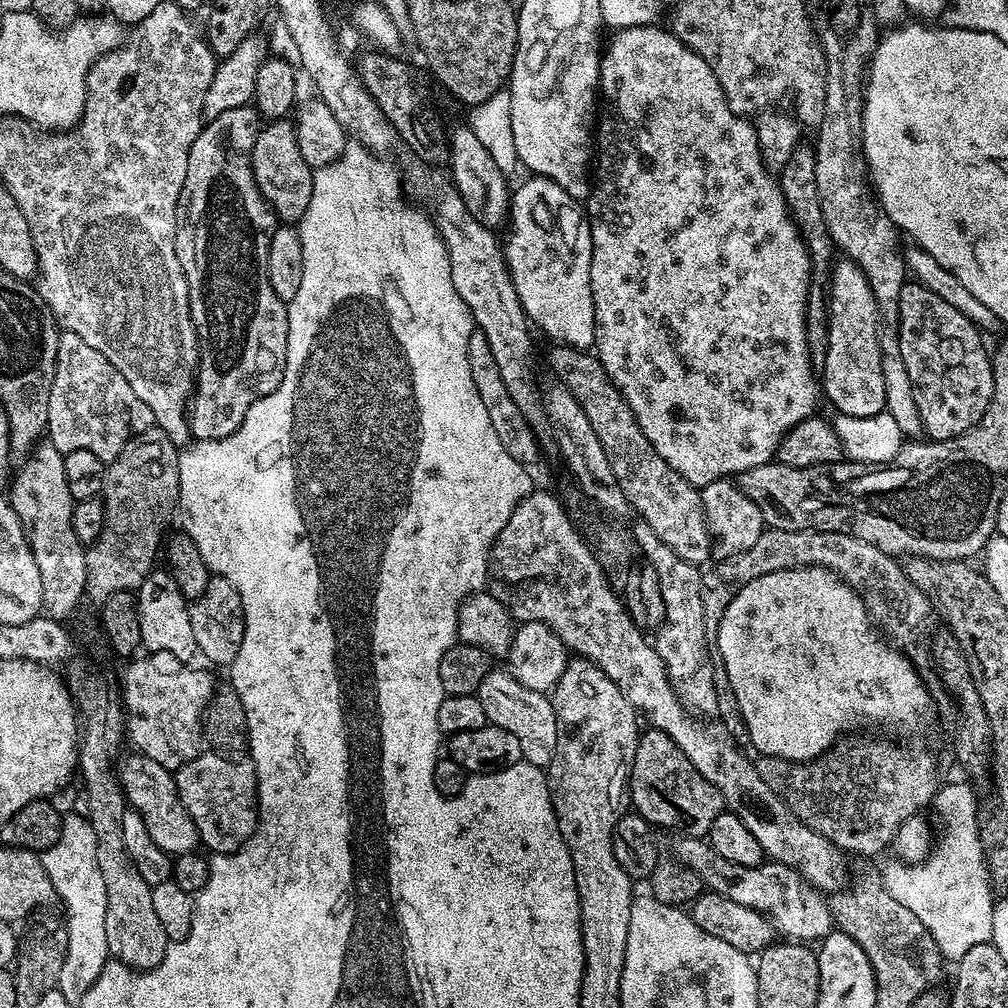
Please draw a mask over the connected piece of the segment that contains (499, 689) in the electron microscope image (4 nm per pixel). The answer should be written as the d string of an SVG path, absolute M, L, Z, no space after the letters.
M490 670L480 684L478 695L482 707L486 709L486 718L490 724L498 726L502 730L510 730L510 734L514 734L514 738L518 738L518 746L522 746L525 765L547 769L558 746L558 726L551 699L543 692L526 690L526 686L522 686L522 682L514 679L511 671L503 671Z

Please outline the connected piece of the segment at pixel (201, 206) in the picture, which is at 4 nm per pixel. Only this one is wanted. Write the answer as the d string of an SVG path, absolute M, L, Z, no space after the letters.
M251 103L238 106L234 110L226 110L223 114L211 117L201 128L198 138L194 138L194 146L190 146L190 162L188 173L184 183L186 203L182 208L182 223L176 234L176 253L178 262L186 274L188 293L190 294L190 310L192 321L196 327L196 335L200 337L200 367L196 374L196 387L194 389L194 405L196 404L196 416L189 419L189 433L200 442L223 442L227 436L234 434L238 426L244 420L246 410L254 402L258 402L263 396L269 396L282 382L286 370L286 350L288 349L288 305L278 294L274 294L274 286L270 286L270 274L268 273L268 255L270 254L270 238L278 227L278 221L272 207L264 201L264 196L258 190L254 170L252 169L252 151L256 136L262 127L262 117Z

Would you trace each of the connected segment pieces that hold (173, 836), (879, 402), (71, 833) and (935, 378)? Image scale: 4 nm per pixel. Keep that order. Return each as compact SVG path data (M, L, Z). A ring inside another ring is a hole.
M134 752L131 755L118 768L118 783L124 792L127 805L137 811L143 821L146 822L150 838L157 843L159 849L174 858L195 851L200 844L197 827L194 826L193 819L190 818L190 814L186 812L186 808L181 804L173 771L140 753Z
M840 258L831 265L828 283L828 349L822 365L822 392L837 409L841 416L854 418L870 418L874 414L885 411L886 384L882 378L882 354L878 346L878 326L880 313L876 310L874 294L870 290L870 282L866 282L866 274L854 261Z
M67 813L63 817L56 845L45 850L40 861L54 886L59 903L65 904L68 944L58 989L70 1005L78 1006L110 959L106 935L106 884L98 869L97 838L87 817L81 813Z
M904 283L898 310L902 362L906 364L906 374L910 376L912 397L920 420L924 424L924 432L934 440L949 440L957 432L962 432L975 424L988 408L992 397L992 361L989 349L987 347L984 349L984 344L980 341L982 332L972 324L970 318L954 310L954 307L923 284Z

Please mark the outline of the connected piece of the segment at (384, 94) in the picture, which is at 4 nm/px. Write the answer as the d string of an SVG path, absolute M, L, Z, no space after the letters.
M371 50L358 60L360 80L366 86L366 90L380 103L380 108L389 120L399 121L399 116L416 116L409 126L408 132L412 135L414 143L420 147L420 152L432 163L432 166L444 166L448 164L448 132L446 124L439 120L430 109L424 108L416 88L412 85L412 76L402 61L396 60L395 55L379 50Z

